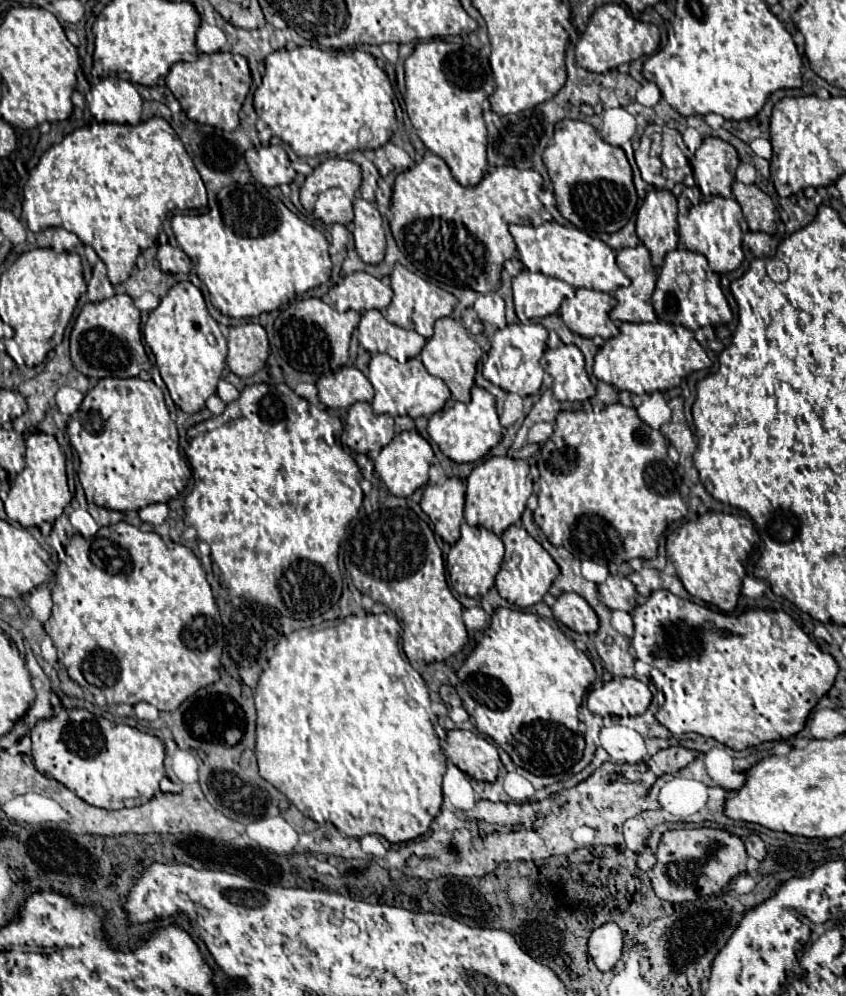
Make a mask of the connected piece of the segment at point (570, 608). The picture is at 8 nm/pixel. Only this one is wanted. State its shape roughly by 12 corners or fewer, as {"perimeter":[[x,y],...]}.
{"perimeter":[[561,593],[553,615],[577,633],[595,633],[599,619],[577,593]]}

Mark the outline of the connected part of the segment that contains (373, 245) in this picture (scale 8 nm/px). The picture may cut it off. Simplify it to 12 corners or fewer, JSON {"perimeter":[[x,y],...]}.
{"perimeter":[[353,201],[353,238],[365,263],[385,255],[383,219],[373,203]]}

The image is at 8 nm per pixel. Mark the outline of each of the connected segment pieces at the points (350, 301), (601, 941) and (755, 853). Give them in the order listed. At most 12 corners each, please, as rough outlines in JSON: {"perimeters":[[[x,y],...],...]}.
{"perimeters":[[[355,271],[329,289],[339,313],[381,311],[391,287]],[[615,923],[591,931],[589,955],[599,971],[611,971],[623,953]],[[759,835],[743,839],[749,857],[761,861],[765,857],[765,843]]]}

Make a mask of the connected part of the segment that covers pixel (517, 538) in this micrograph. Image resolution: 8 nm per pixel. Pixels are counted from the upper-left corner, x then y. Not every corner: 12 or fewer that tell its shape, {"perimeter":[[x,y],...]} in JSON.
{"perimeter":[[521,525],[501,535],[499,595],[539,603],[557,563]]}

